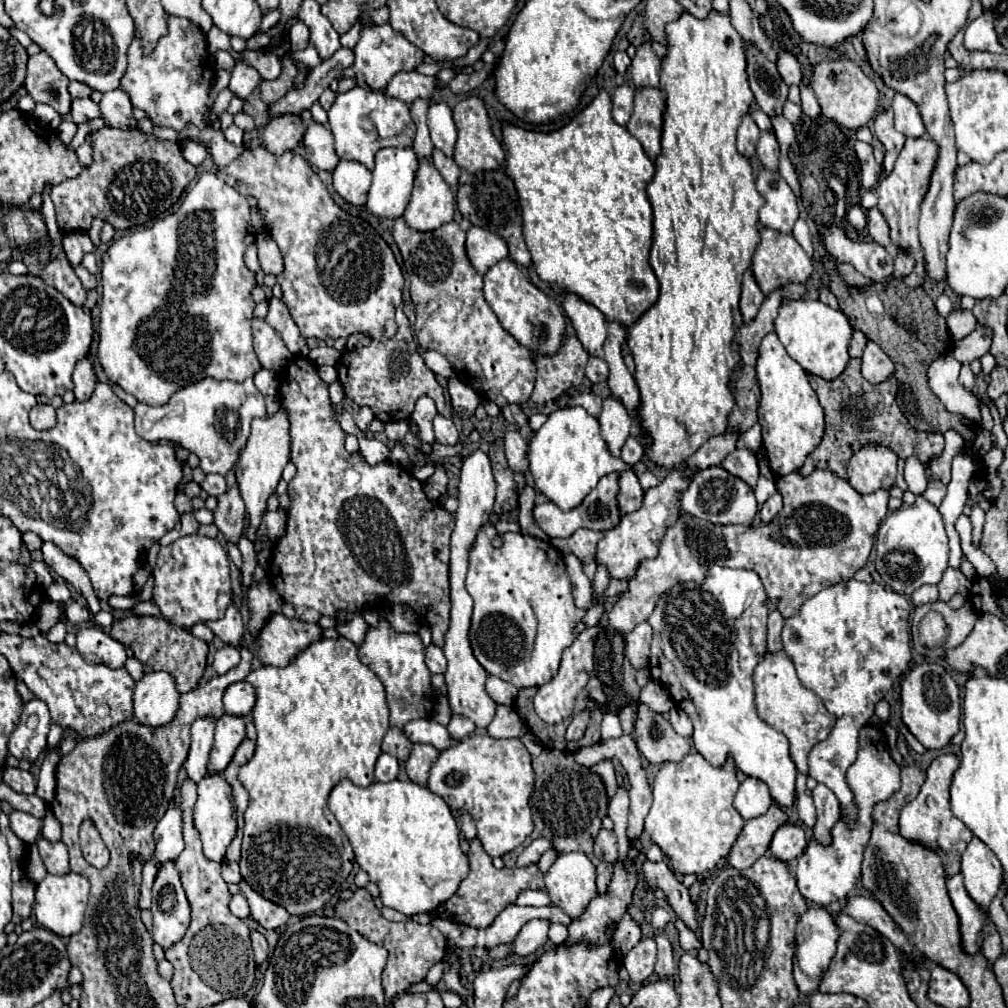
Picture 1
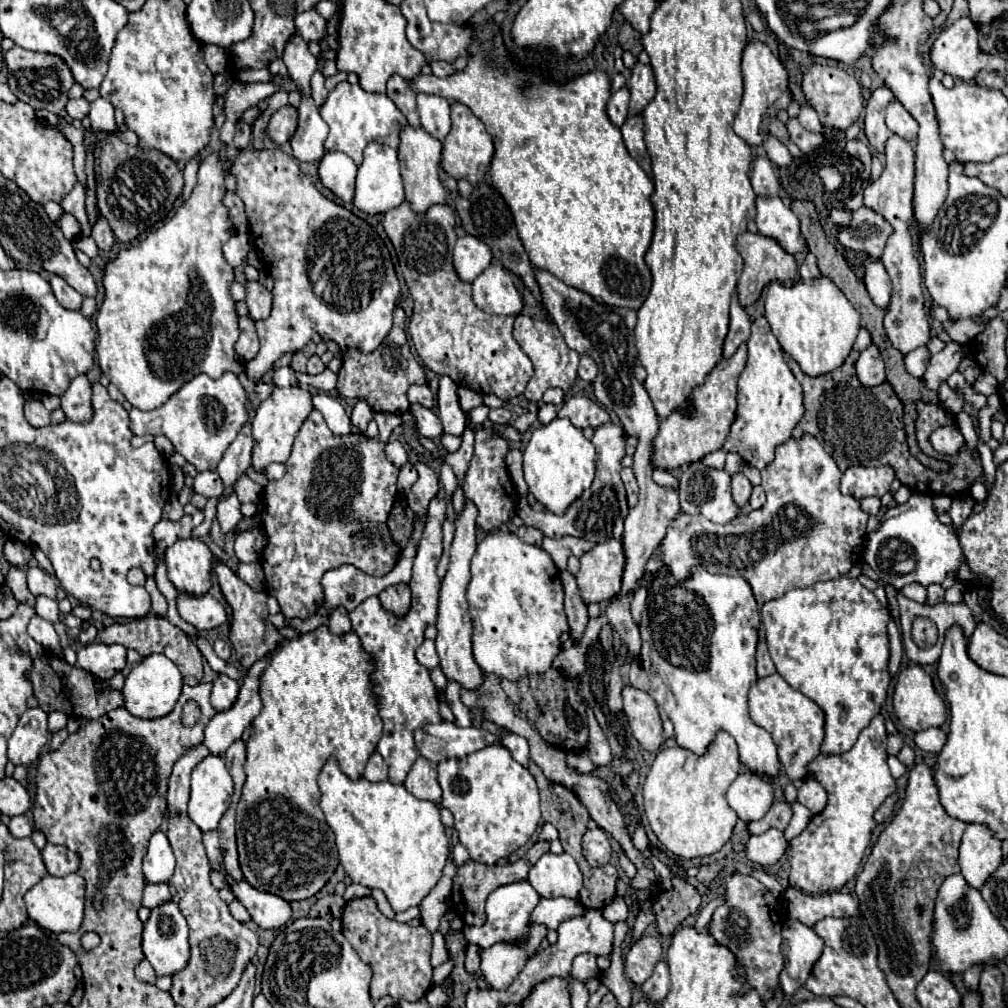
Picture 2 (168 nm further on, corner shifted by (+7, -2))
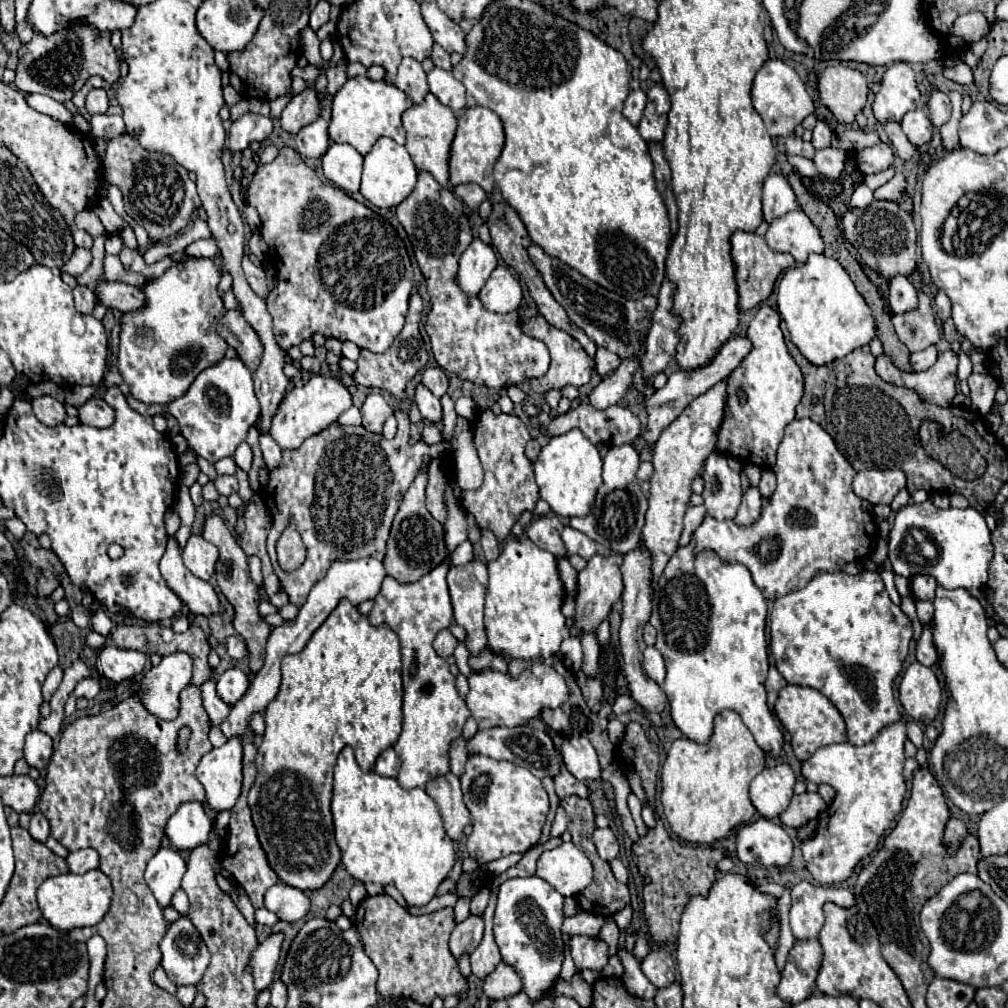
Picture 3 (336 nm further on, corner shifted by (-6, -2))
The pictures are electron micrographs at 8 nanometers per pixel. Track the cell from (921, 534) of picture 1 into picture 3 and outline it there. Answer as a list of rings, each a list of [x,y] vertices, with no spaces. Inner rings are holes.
[[[929,499],[921,505],[917,503],[909,503],[905,507],[899,509],[893,529],[889,533],[889,561],[891,567],[897,575],[903,577],[911,577],[917,573],[927,573],[933,575],[937,579],[937,583],[945,589],[971,589],[971,587],[983,587],[987,583],[987,567],[993,559],[993,545],[991,545],[991,531],[985,523],[985,517],[975,511],[973,507],[967,509],[937,509]],[[919,527],[921,531],[925,531],[937,545],[939,545],[939,553],[937,553],[937,561],[929,563],[929,565],[919,565],[915,561],[911,561],[911,553],[909,553],[909,539],[911,533],[909,529]]]

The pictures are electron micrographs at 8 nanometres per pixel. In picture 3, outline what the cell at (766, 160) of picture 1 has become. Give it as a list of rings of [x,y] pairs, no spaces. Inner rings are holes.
[[[771,173],[763,183],[763,219],[771,223],[795,209],[799,209],[799,203],[789,181],[783,175]]]

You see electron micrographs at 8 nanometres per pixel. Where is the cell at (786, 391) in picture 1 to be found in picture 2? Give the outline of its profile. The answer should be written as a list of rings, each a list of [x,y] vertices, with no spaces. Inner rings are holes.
[[[758,317],[752,323],[752,335],[748,339],[748,361],[738,379],[738,417],[724,445],[724,451],[740,453],[756,469],[772,463],[776,447],[792,437],[794,427],[804,417],[802,387],[782,355],[782,347],[772,335],[768,321]]]

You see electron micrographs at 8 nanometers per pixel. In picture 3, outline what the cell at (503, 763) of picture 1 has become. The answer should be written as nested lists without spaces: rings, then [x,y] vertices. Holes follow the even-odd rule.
[[[471,755],[461,777],[463,799],[473,819],[473,831],[467,837],[469,857],[485,865],[511,853],[525,853],[539,843],[545,817],[549,811],[549,799],[531,771],[509,761],[497,761],[485,755]]]

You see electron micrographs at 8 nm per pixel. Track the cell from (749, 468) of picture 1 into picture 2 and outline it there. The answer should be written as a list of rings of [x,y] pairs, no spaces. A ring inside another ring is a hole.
[[[736,473],[732,475],[732,497],[734,497],[734,503],[742,509],[746,507],[748,499],[750,499],[750,493],[752,493],[752,485],[750,481],[746,479],[744,473]]]

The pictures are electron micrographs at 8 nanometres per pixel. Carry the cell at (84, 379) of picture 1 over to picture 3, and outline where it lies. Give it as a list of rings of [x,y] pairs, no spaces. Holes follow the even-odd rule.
[[[91,397],[81,409],[79,409],[79,421],[89,427],[105,429],[113,425],[113,409],[101,399],[101,397]]]

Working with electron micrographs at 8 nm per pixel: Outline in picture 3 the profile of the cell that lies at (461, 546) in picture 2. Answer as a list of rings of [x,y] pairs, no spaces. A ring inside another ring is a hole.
[[[469,561],[465,565],[451,565],[447,573],[455,623],[467,629],[467,649],[477,655],[487,647],[487,635],[483,627],[483,597],[487,589],[487,567],[481,561]]]

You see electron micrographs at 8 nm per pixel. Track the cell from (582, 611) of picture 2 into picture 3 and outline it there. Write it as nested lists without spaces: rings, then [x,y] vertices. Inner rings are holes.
[[[595,633],[583,635],[581,643],[583,643],[583,667],[581,667],[581,671],[587,677],[595,677],[597,675],[597,661],[599,661],[599,645],[595,639]]]

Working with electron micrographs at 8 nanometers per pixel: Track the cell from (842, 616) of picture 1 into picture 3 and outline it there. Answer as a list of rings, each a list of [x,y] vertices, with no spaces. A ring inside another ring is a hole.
[[[819,571],[803,589],[779,597],[773,603],[769,635],[775,665],[787,683],[821,691],[843,715],[853,745],[869,743],[883,727],[901,721],[893,682],[907,657],[913,629],[909,617],[889,599],[879,573],[859,571],[857,575],[847,575],[845,571]]]

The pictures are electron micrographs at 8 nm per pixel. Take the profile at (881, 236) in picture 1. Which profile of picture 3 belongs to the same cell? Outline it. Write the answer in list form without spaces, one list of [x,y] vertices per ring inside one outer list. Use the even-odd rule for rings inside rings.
[[[873,201],[865,209],[849,209],[843,215],[843,233],[847,241],[857,249],[859,257],[873,271],[885,279],[895,275],[909,277],[917,267],[917,231],[911,215],[899,209],[893,201]]]

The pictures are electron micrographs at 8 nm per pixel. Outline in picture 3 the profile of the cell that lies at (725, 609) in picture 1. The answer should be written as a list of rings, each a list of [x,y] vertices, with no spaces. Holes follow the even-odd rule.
[[[691,537],[689,545],[679,547],[671,555],[663,577],[657,581],[649,623],[657,629],[655,647],[661,651],[667,665],[667,677],[661,689],[669,699],[671,717],[679,731],[697,743],[705,743],[713,733],[715,715],[731,709],[741,715],[757,745],[765,753],[777,757],[781,753],[783,733],[775,723],[771,709],[767,707],[765,695],[765,679],[770,666],[768,644],[765,641],[767,601],[761,595],[759,587],[753,583],[749,569],[741,563],[721,561],[715,551],[695,551],[695,543]]]

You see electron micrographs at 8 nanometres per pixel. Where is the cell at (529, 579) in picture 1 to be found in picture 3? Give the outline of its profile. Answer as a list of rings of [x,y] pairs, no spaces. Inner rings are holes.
[[[509,539],[501,555],[487,565],[489,585],[485,593],[485,631],[495,653],[513,659],[547,659],[569,637],[561,613],[565,589],[557,573],[557,557],[539,549],[529,539]]]

